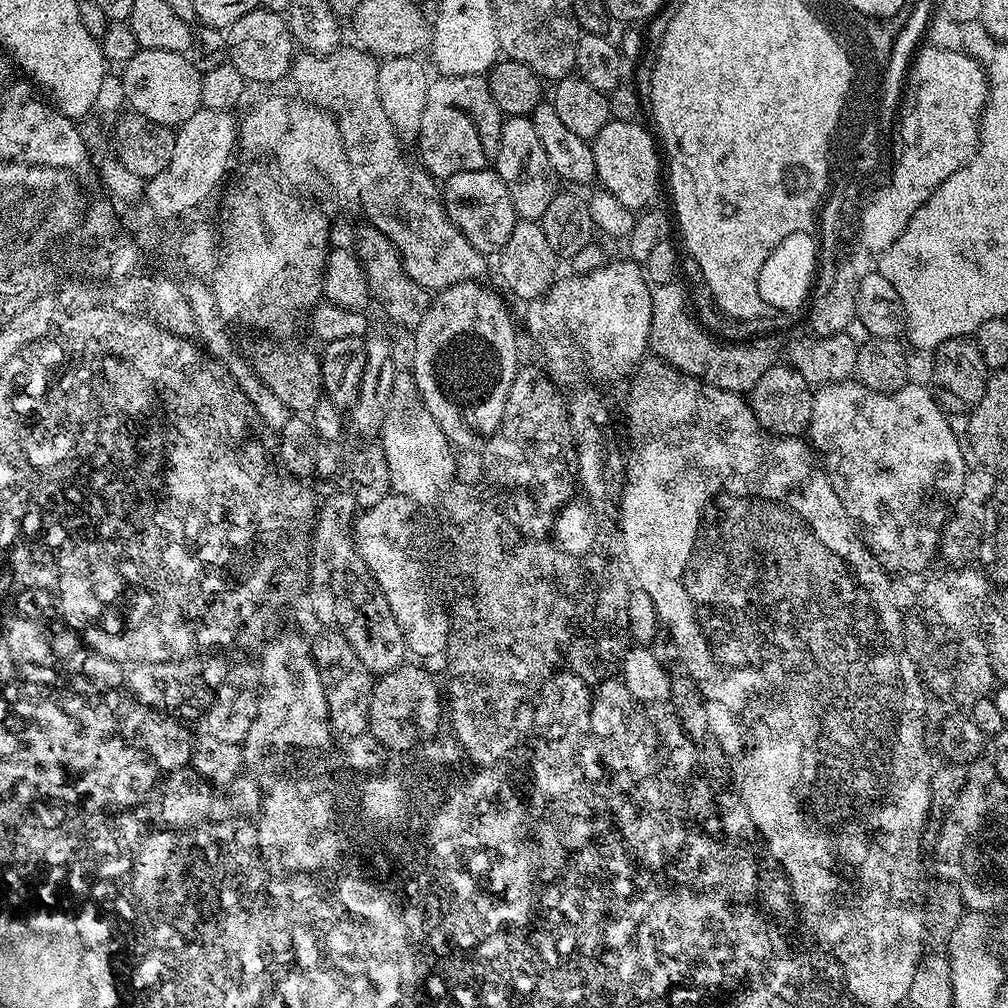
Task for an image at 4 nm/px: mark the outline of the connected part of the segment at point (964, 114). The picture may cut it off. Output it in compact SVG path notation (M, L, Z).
M924 46L915 53L903 89L903 111L898 116L900 157L892 168L888 185L860 216L862 247L879 254L894 246L926 198L976 153L980 144L979 119L987 100L988 76L980 62L967 52Z

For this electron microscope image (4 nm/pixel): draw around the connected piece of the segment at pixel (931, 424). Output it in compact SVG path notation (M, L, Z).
M853 378L834 382L833 384L821 384L812 393L814 410L810 414L810 426L806 436L811 447L818 453L819 459L824 465L824 472L830 478L830 486L834 486L834 494L846 506L846 514L855 522L857 529L864 538L866 545L872 552L872 556L885 570L892 574L903 572L920 571L927 569L927 564L937 559L940 550L940 535L944 529L945 522L948 521L950 513L953 511L952 503L960 496L960 491L964 488L964 476L966 469L962 460L962 447L959 446L959 438L954 436L949 420L949 413L945 412L937 402L931 387L915 382L903 384L898 390L893 392L879 392L870 390L859 380Z

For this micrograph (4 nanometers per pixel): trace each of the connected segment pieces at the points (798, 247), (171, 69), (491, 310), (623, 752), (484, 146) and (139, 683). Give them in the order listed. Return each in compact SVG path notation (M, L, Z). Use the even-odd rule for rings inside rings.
M808 220L804 228L784 232L784 236L780 236L780 240L768 248L758 274L758 294L771 311L793 313L798 311L805 299L805 302L809 299L817 271L819 243L818 220Z
M140 48L122 68L127 107L150 122L178 126L200 109L201 75L185 53Z
M475 280L441 288L412 337L410 373L421 402L438 426L442 426L453 449L479 449L498 430L502 410L506 410L506 394L510 394L510 386L522 364L516 353L516 328L503 298L484 282Z
M613 678L595 685L590 722L600 761L609 773L625 772L639 778L649 775L657 767L656 748L660 743L654 734L654 726L650 726L650 718L646 718L646 710L642 710L638 698L626 690L623 679Z
M440 76L428 85L426 111L422 114L422 130L418 137L420 144L419 163L429 174L447 178L462 174L466 170L492 168L500 149L500 125L502 113L490 94L490 86L484 76Z
M215 651L199 652L196 656L170 662L138 664L127 673L126 688L137 700L149 704L154 710L175 716L177 720L193 722L199 716L200 719L207 717L214 694L218 694L218 686L222 686L229 667L230 660Z

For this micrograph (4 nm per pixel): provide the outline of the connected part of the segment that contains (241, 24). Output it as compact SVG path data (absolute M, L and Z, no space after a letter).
M256 7L244 14L226 29L228 37L228 63L244 76L245 81L256 84L272 84L289 75L294 59L294 41L288 28L287 19L281 14L268 12L264 7Z

